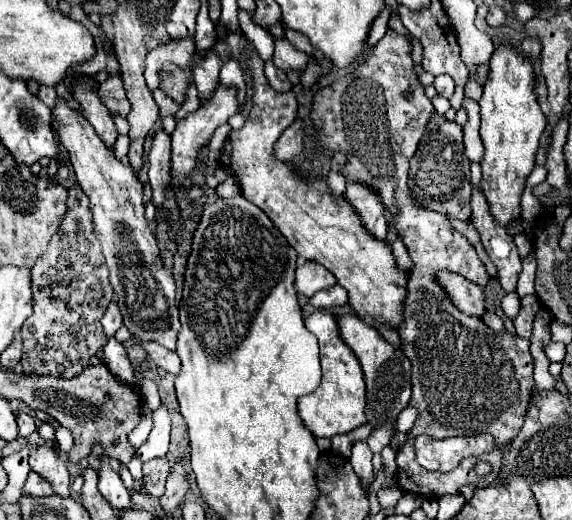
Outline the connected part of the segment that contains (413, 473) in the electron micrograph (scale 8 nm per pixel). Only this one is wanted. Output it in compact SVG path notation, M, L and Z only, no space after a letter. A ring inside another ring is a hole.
M387 30L365 64L353 74L315 92L309 118L313 120L317 142L329 156L345 152L347 162L341 166L341 176L345 176L347 182L367 184L367 188L379 192L391 216L391 228L395 228L413 260L407 280L407 298L403 302L403 322L397 332L401 350L407 352L411 360L413 396L409 406L419 410L419 416L395 458L397 484L405 492L439 498L443 494L457 494L465 484L479 488L489 486L499 474L501 460L493 460L491 454L481 454L463 460L455 470L445 474L428 472L413 458L413 438L417 434L447 438L487 432L503 446L521 430L535 382L533 356L529 352L531 342L507 330L495 332L481 318L459 312L459 308L453 308L451 298L447 298L445 288L437 282L437 272L441 270L461 274L481 287L485 287L491 277L477 258L475 248L451 228L451 222L443 214L413 206L409 196L409 160L423 138L425 126L431 122L431 112L435 112L435 108L419 84L411 58L411 42ZM403 90L411 90L411 96L405 98ZM479 460L491 464L487 476L477 476L473 470Z

